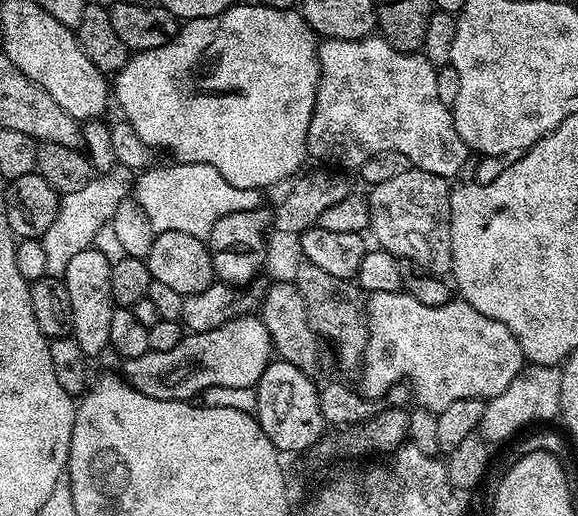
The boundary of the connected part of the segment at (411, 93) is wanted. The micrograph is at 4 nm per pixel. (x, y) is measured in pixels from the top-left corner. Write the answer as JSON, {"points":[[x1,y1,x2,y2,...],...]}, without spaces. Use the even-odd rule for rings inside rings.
{"points":[[369,36,359,38,358,40,338,40,330,38,320,42,320,68,318,77,320,83,314,86,314,101,312,103,312,119,308,125,308,154,316,157,320,164,327,164,332,168,359,168,363,162,370,160,379,154,385,154,393,150,402,156,408,158,409,163,413,167,416,166,424,174,433,174,433,179,448,180,444,178,452,178,464,166,464,161,470,157,470,151,467,144,458,136,458,128,454,128,454,120,452,119,452,111,446,104,442,104,442,96,438,96,438,80,436,79,437,67,431,66,424,59,423,53,413,52,407,54,398,48,391,46,387,38,383,36]]}

